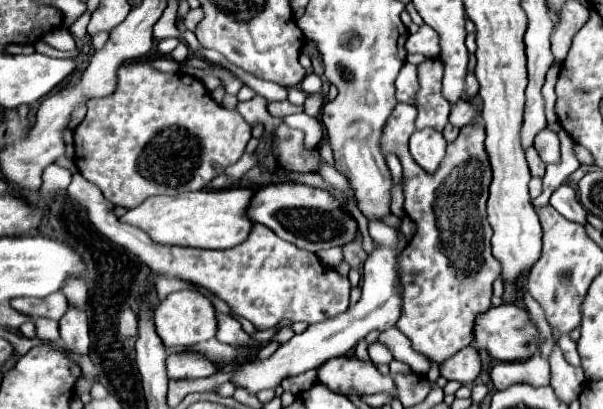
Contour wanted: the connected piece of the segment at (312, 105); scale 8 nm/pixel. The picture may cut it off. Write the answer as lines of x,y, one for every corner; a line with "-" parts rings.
321,92
316,94
307,95
304,103
304,112
311,117
319,115
319,109
322,109
323,98

